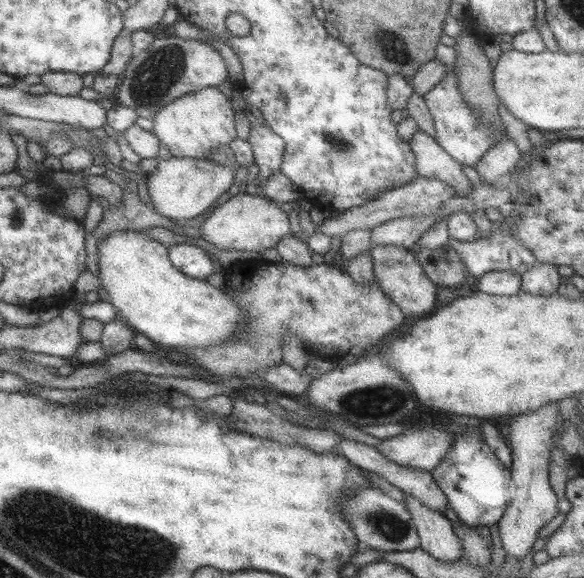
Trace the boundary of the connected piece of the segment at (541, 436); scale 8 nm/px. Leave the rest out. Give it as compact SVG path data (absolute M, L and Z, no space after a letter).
M547 402L539 409L520 414L506 431L512 448L512 480L516 490L498 525L506 553L519 559L531 551L539 530L559 511L559 498L551 487L549 475L554 427L560 417L559 402Z

